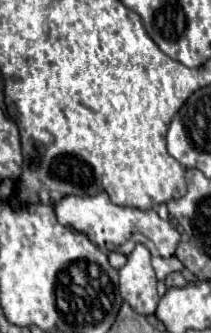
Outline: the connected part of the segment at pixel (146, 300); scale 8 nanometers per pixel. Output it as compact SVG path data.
M136 244L126 266L120 270L120 294L138 314L154 314L158 306L160 296L156 292L156 274L144 244Z

